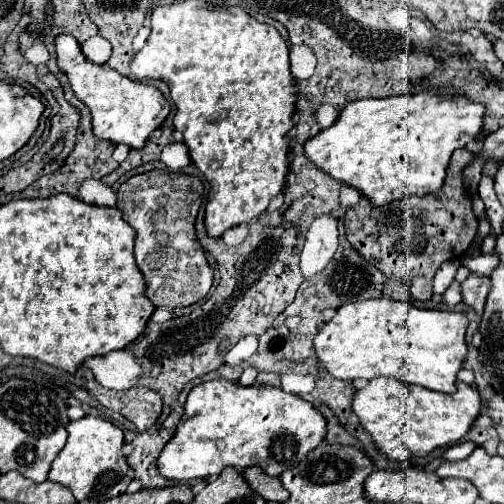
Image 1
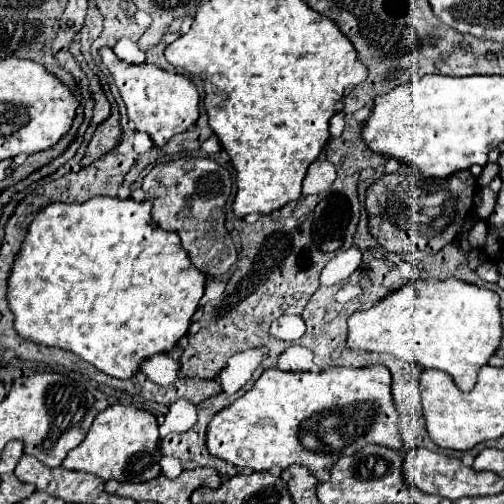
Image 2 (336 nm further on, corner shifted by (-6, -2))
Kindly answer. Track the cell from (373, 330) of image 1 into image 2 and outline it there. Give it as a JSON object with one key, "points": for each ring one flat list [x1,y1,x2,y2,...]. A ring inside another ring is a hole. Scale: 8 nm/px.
{"points":[[449,277,445,281,437,279,417,279,401,289,389,293,381,301,377,301,371,309,357,311,349,317,349,337,347,343,353,349,377,351,377,353,393,353,401,361,415,361,425,369,441,369,449,373,455,385,461,391,471,391,477,383,477,373,487,361,495,355,503,337,501,313,499,313,499,295,491,289,477,287,473,283,459,281]]}

